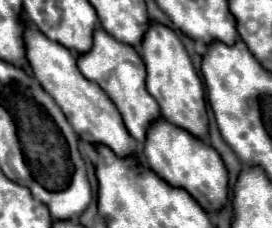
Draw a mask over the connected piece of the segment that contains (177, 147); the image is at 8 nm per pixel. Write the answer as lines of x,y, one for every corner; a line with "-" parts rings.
158,120
148,130
148,138
144,144
144,162
170,186
184,188
208,212
220,212
228,200
228,170
220,154
208,142
170,122

